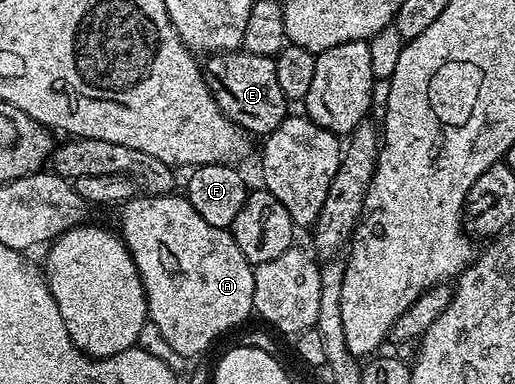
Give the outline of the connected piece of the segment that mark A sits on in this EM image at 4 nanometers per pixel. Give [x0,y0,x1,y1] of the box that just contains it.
[118,193,254,357]

